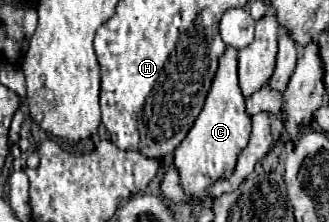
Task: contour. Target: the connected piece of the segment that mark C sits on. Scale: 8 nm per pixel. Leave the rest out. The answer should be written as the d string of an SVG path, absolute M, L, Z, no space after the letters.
M227 46L223 56L219 58L219 68L215 72L211 90L205 98L205 106L197 116L193 128L189 130L185 140L175 148L173 154L185 194L201 202L205 198L207 188L213 182L229 178L241 150L249 142L249 136L251 136L251 116L245 112L245 98L241 94L237 80L237 50Z

